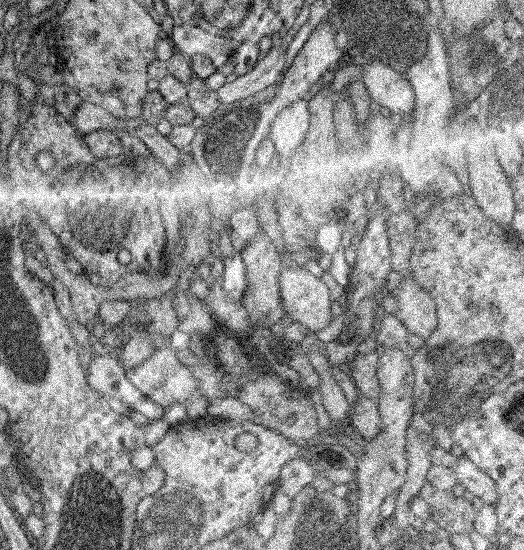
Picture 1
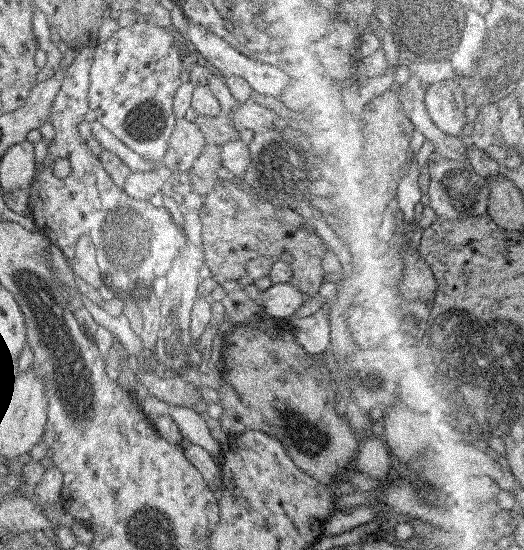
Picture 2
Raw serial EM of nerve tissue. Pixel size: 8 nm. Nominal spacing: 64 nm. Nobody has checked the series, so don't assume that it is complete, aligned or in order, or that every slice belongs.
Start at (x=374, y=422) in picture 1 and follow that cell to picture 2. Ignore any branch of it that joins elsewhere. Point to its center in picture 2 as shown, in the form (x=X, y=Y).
(x=405, y=434)

